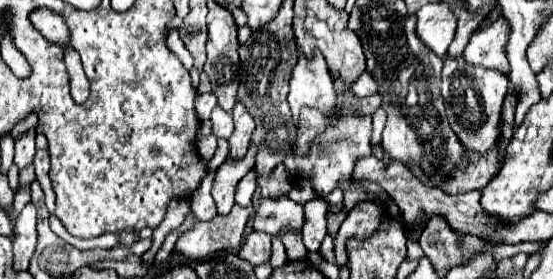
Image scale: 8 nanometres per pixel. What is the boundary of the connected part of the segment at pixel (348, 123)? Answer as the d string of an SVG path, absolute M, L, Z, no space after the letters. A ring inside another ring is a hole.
M333 113L333 125L329 125L321 137L311 141L311 149L307 157L289 155L283 163L291 175L311 177L311 183L319 195L331 193L339 181L349 183L355 161L371 155L371 117L363 117L361 113Z

